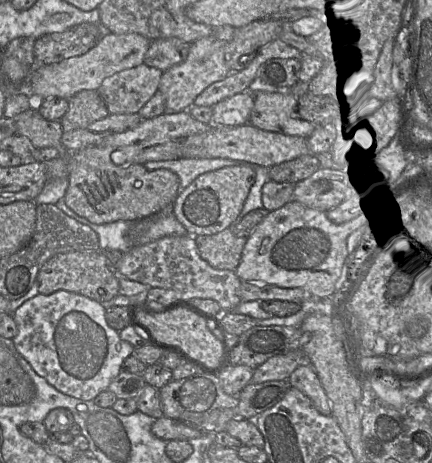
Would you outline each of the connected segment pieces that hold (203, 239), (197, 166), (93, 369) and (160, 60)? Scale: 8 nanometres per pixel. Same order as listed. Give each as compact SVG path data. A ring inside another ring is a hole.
M230 227L216 234L193 237L200 256L213 268L236 270L247 238L236 236Z
M178 158L173 160L148 161L144 164L148 170L165 168L176 173L180 181L180 191L192 183L199 175L214 171L223 167L241 165L244 161L232 160L227 158Z
M64 290L50 295L39 293L13 313L17 334L12 340L33 370L57 390L81 400L93 400L108 389L112 380L122 371L124 360L134 351L133 345L122 340L119 332L107 324L105 312L102 304L80 294Z
M175 37L151 40L144 63L165 72L186 60L190 45Z

